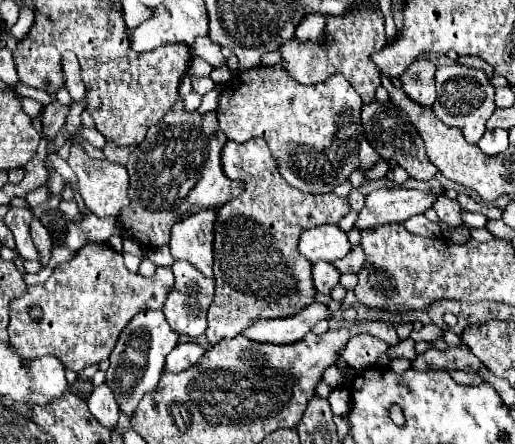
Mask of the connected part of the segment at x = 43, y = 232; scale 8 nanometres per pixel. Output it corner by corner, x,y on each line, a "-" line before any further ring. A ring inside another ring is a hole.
33,218
33,222
31,222
31,238
33,238
33,244
41,250
41,254
51,252
51,236
37,218

